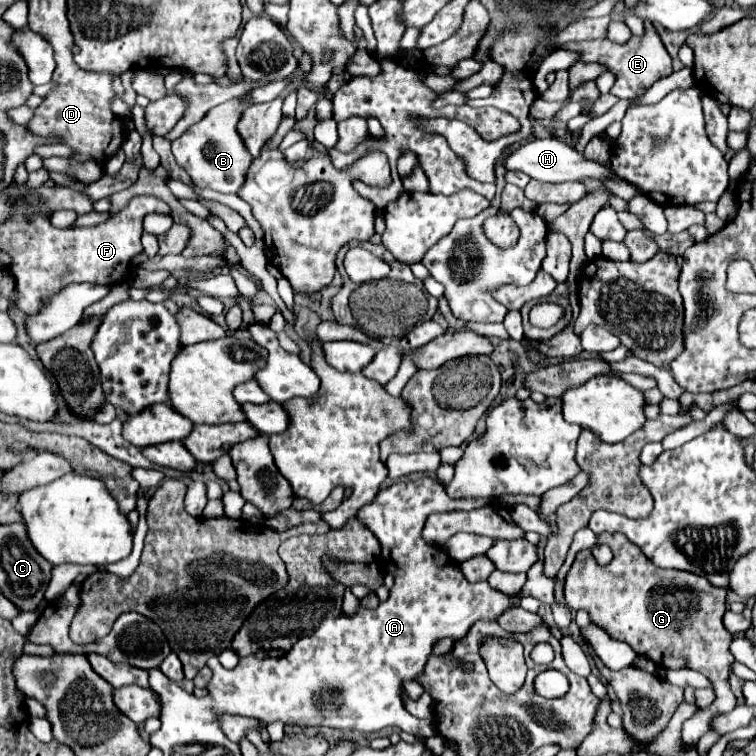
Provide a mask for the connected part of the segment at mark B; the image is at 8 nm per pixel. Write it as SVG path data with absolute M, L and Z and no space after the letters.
M287 81L267 83L265 87L251 91L251 99L247 99L247 103L243 103L243 99L231 99L225 105L211 109L199 123L189 127L179 139L172 142L171 150L177 165L189 173L191 181L199 189L211 189L219 193L239 193L253 157L247 151L247 147L243 147L243 139L239 139L237 123L247 107L275 99L285 89L285 85Z

